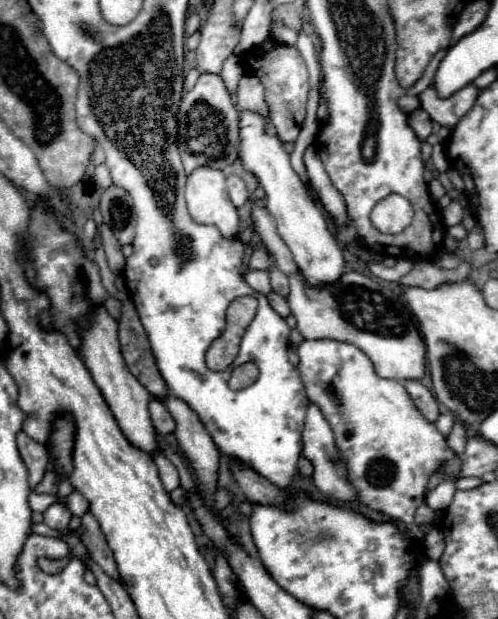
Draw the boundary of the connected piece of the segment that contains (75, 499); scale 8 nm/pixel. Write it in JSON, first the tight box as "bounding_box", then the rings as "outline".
{"bounding_box":[62,492,88,516],"outline":[[[72,492],[68,498],[62,498],[62,502],[66,502],[68,504],[68,508],[70,508],[70,512],[74,514],[74,516],[82,516],[82,514],[86,514],[88,512],[88,500],[80,494],[80,492]]]}

